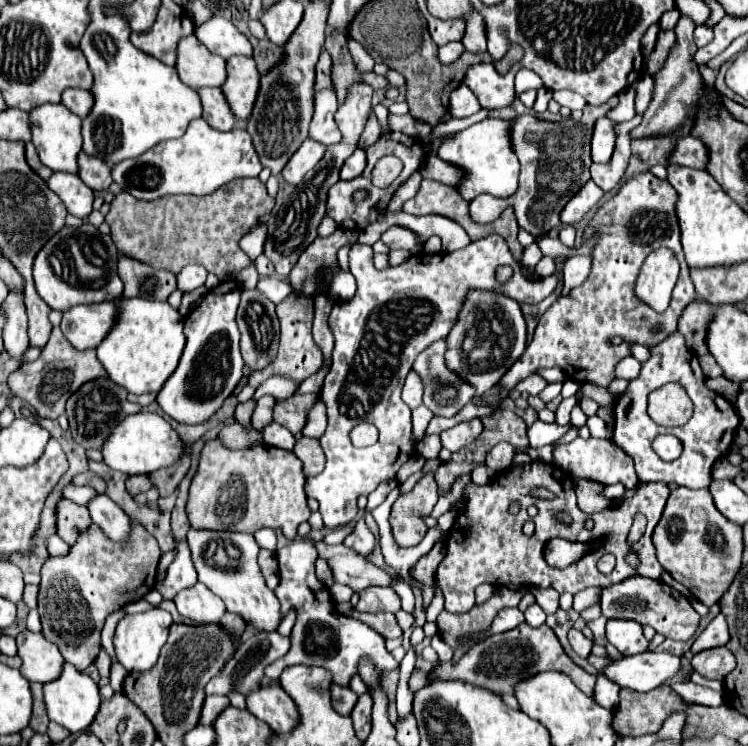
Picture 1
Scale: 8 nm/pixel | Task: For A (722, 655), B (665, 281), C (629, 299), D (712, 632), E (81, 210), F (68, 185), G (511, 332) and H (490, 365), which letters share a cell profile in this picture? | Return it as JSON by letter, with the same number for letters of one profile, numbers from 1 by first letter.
{"A":1,"B":2,"C":3,"D":4,"E":5,"F":5,"G":6,"H":6}

